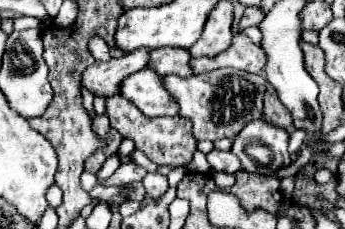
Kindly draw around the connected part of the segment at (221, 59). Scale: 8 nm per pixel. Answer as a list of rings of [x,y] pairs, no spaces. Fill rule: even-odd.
[[[235,34],[231,46],[225,52],[213,56],[213,58],[191,58],[189,64],[193,68],[193,74],[211,72],[217,68],[227,68],[227,66],[259,74],[265,66],[265,54],[245,34]]]

